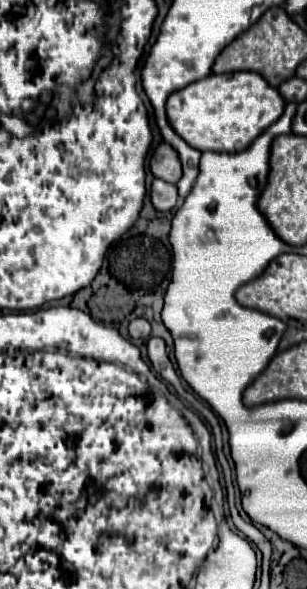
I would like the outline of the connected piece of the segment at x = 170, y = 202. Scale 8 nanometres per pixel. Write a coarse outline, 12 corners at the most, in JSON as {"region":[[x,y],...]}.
{"region":[[164,180],[152,182],[152,204],[160,212],[176,206],[178,188]]}

